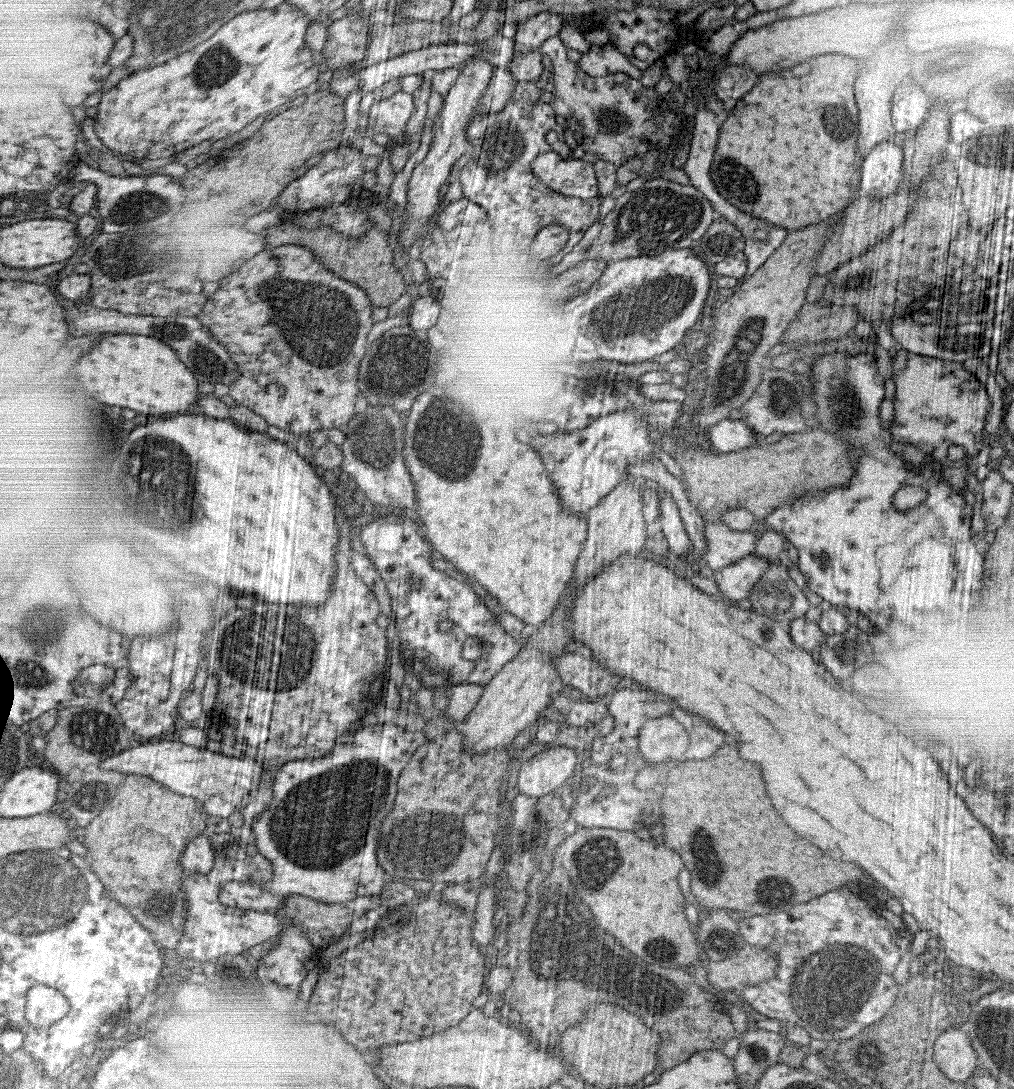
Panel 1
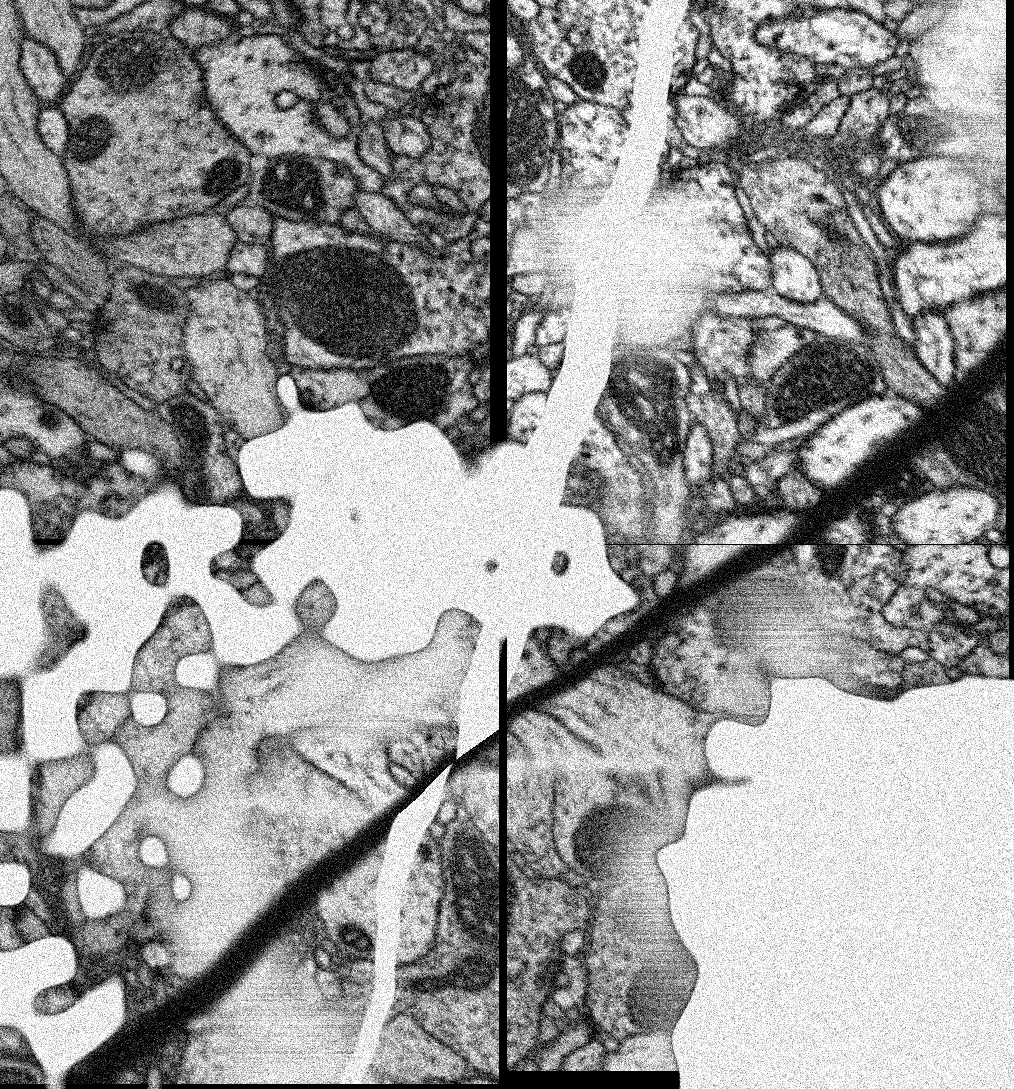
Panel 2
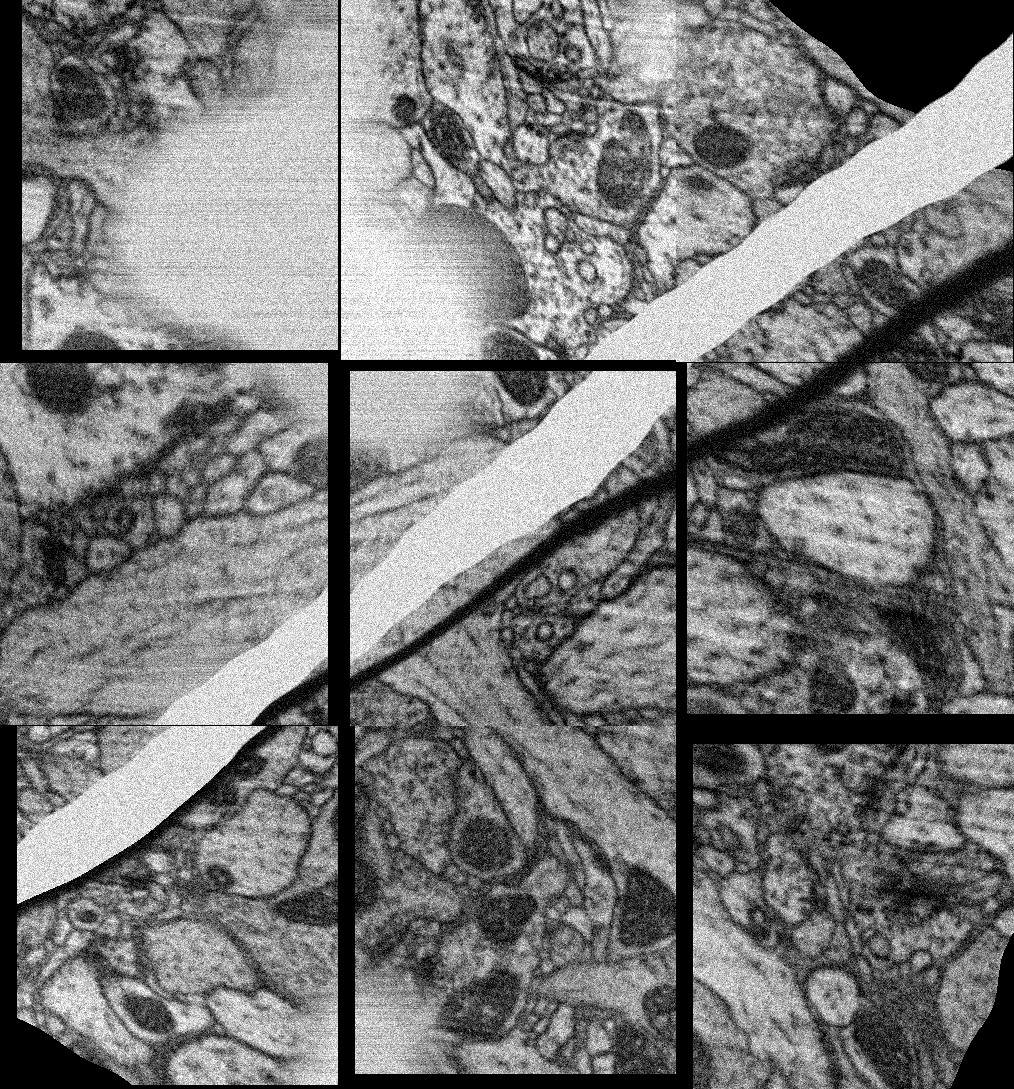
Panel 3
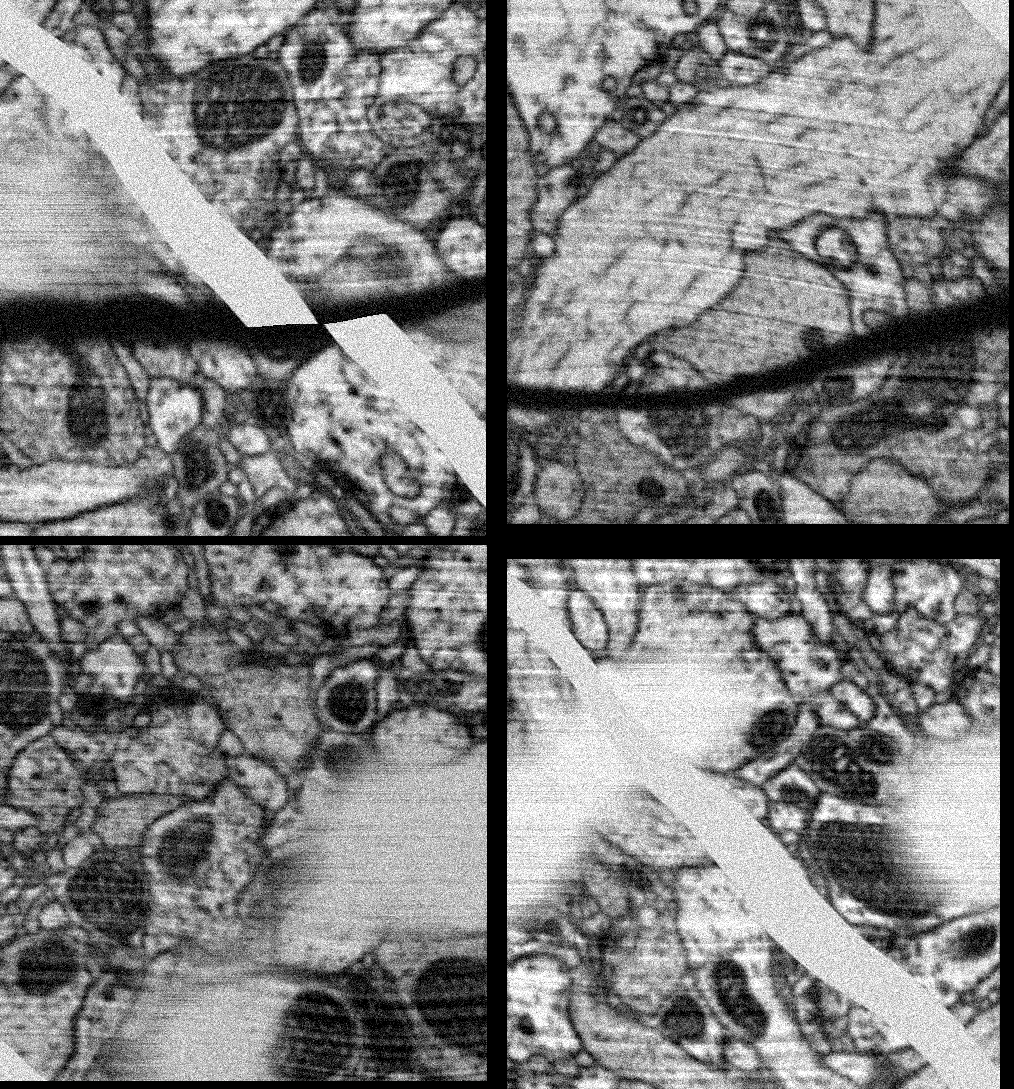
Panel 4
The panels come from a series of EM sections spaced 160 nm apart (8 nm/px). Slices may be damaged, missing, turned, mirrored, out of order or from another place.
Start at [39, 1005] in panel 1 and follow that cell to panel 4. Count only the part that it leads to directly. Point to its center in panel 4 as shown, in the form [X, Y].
[399, 479]

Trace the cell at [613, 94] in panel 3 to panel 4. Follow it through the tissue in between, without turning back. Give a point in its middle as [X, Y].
[9, 614]

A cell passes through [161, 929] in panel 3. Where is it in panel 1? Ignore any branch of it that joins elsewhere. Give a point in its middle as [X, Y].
[611, 1046]

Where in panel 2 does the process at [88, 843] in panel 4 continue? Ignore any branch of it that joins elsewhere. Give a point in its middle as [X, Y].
[558, 323]

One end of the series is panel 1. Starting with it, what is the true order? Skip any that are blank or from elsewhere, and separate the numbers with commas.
1, 4, 2, 3

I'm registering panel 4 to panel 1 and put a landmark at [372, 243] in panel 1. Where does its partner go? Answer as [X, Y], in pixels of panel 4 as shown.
[138, 780]

